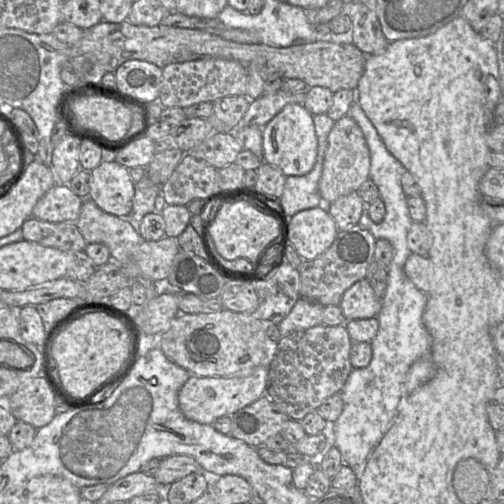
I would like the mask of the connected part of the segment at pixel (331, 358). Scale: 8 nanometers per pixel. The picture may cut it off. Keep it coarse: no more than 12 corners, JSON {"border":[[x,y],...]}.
{"border":[[345,326],[281,336],[265,395],[300,421],[353,367]]}

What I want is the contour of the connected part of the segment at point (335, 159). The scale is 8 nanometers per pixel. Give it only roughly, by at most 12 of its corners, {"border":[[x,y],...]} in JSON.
{"border":[[350,116],[328,135],[318,186],[329,204],[369,178],[370,152]]}

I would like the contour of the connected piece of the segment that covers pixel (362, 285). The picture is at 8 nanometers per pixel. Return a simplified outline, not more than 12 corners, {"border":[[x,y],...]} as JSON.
{"border":[[362,279],[344,292],[339,307],[347,321],[370,319],[382,299]]}

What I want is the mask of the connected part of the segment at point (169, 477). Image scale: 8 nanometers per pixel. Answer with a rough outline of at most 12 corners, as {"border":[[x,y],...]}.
{"border":[[191,456],[164,458],[153,475],[162,487],[204,469]]}

